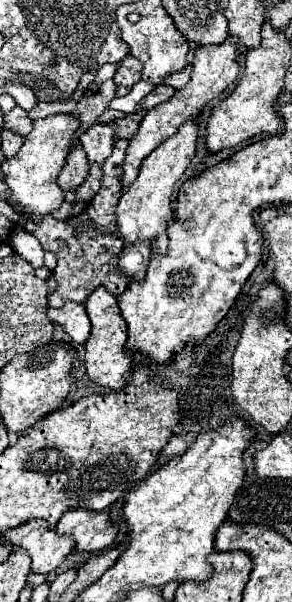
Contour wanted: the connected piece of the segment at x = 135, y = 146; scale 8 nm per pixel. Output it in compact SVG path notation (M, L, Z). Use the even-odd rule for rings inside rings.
M229 39L221 45L207 45L207 47L199 47L199 51L195 53L193 59L193 73L191 73L191 81L187 83L185 89L179 89L171 101L161 103L159 107L151 109L143 121L139 123L137 133L129 139L127 151L125 151L125 159L123 159L123 175L121 175L121 185L123 191L137 179L139 173L139 165L141 161L155 149L159 147L167 137L171 137L185 121L199 117L199 113L203 111L205 105L209 105L213 99L217 99L229 85L235 83L237 73L239 73L239 65L235 61L237 57L237 47L235 43L231 43Z

